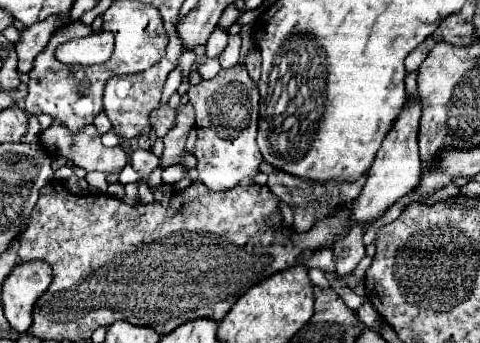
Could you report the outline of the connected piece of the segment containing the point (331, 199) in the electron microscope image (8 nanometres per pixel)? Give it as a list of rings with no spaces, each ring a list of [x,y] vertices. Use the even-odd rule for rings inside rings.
[[[261,163],[261,171],[267,173],[267,187],[283,201],[291,207],[293,211],[293,227],[295,231],[307,231],[309,227],[313,227],[315,221],[319,219],[325,219],[327,215],[333,213],[333,209],[337,205],[343,205],[343,203],[351,203],[359,197],[363,185],[365,185],[365,179],[367,175],[361,175],[361,179],[357,179],[357,183],[309,183],[301,177],[293,177],[285,171],[277,171],[277,167],[269,165],[269,163]]]

